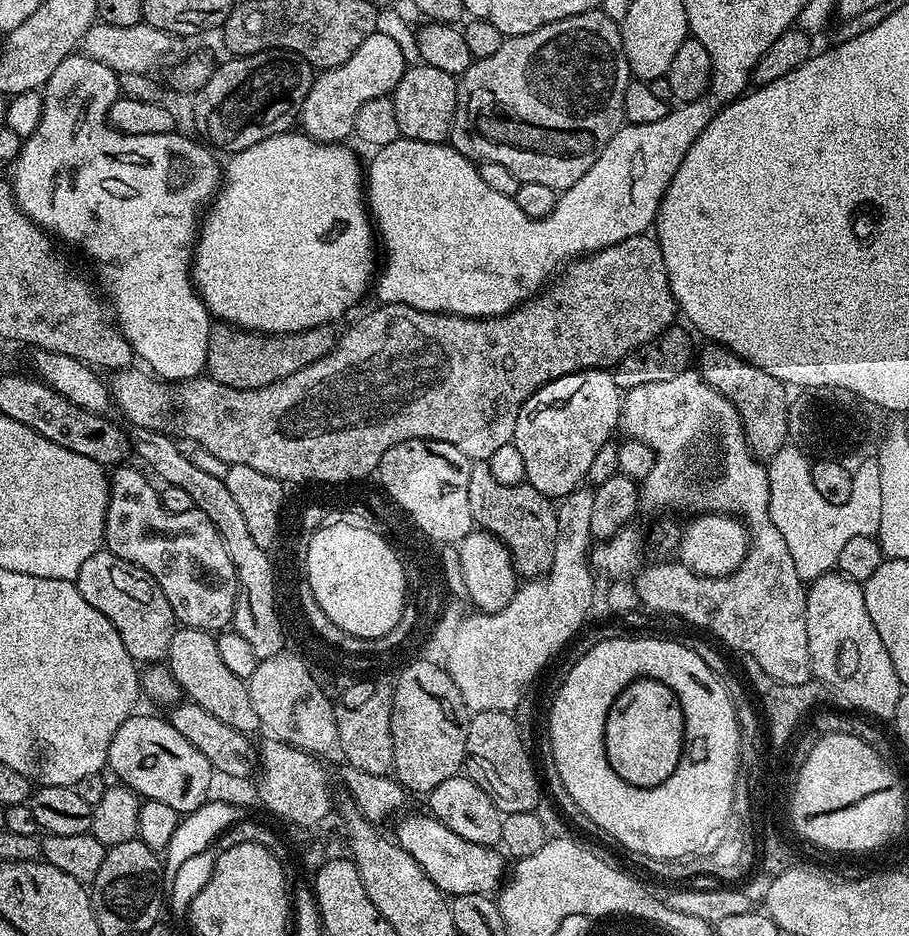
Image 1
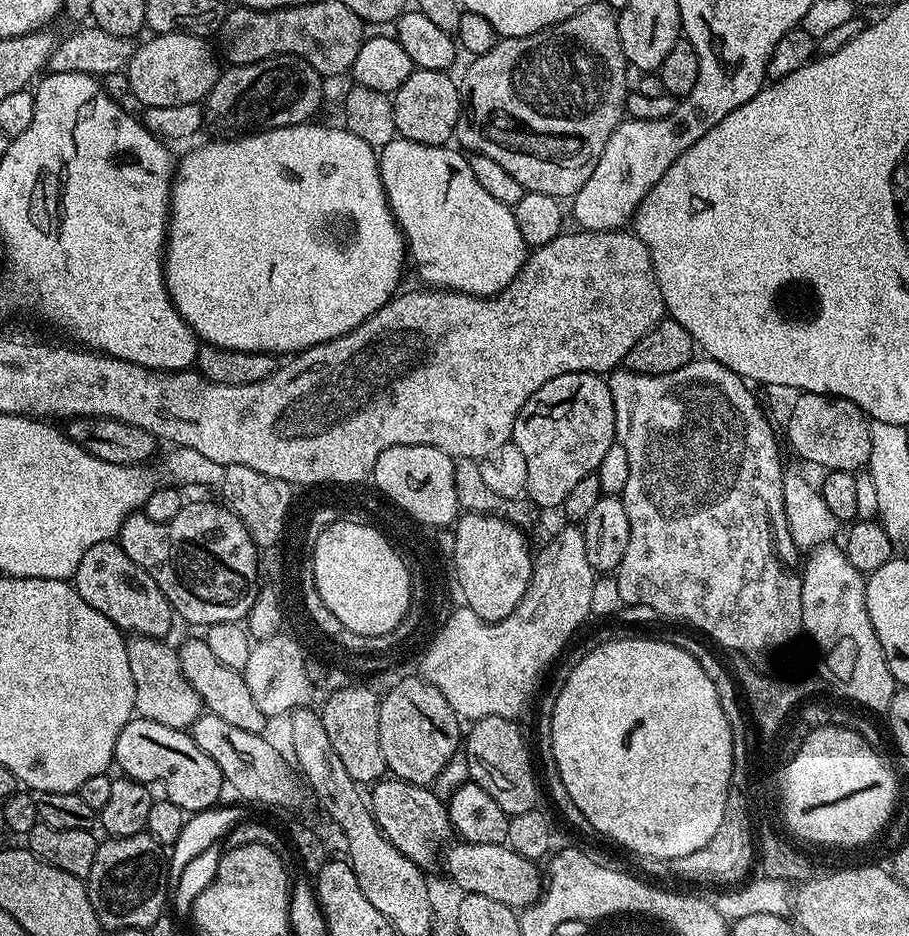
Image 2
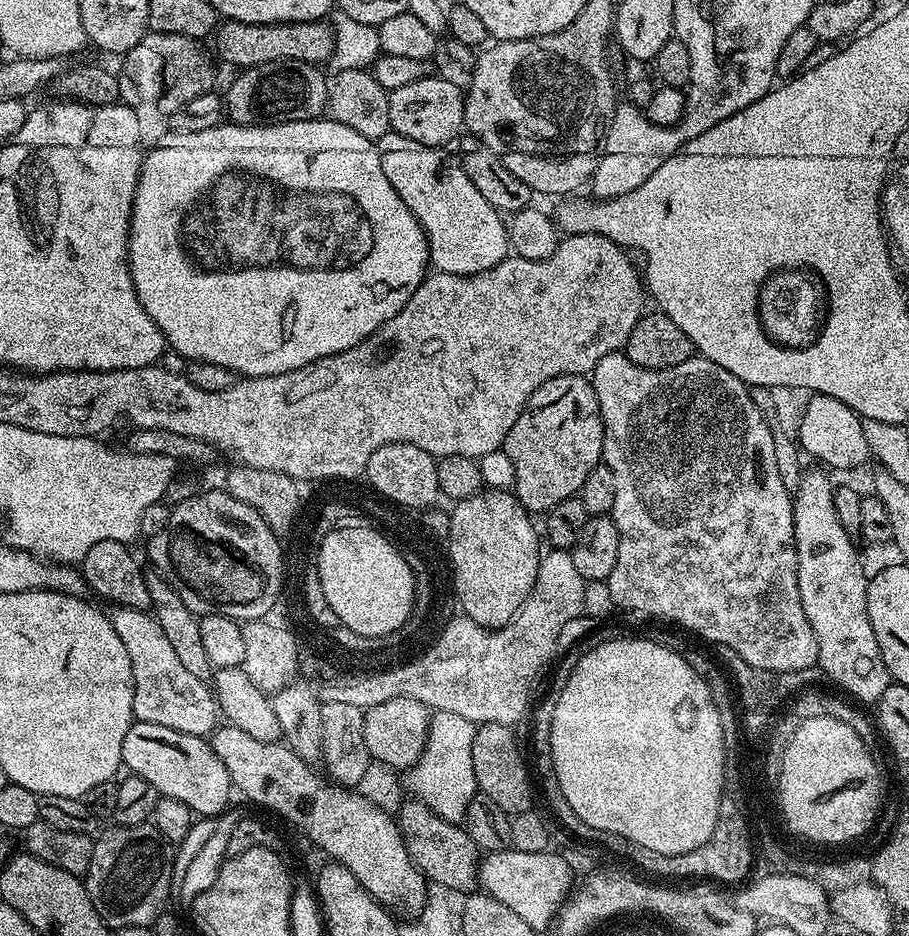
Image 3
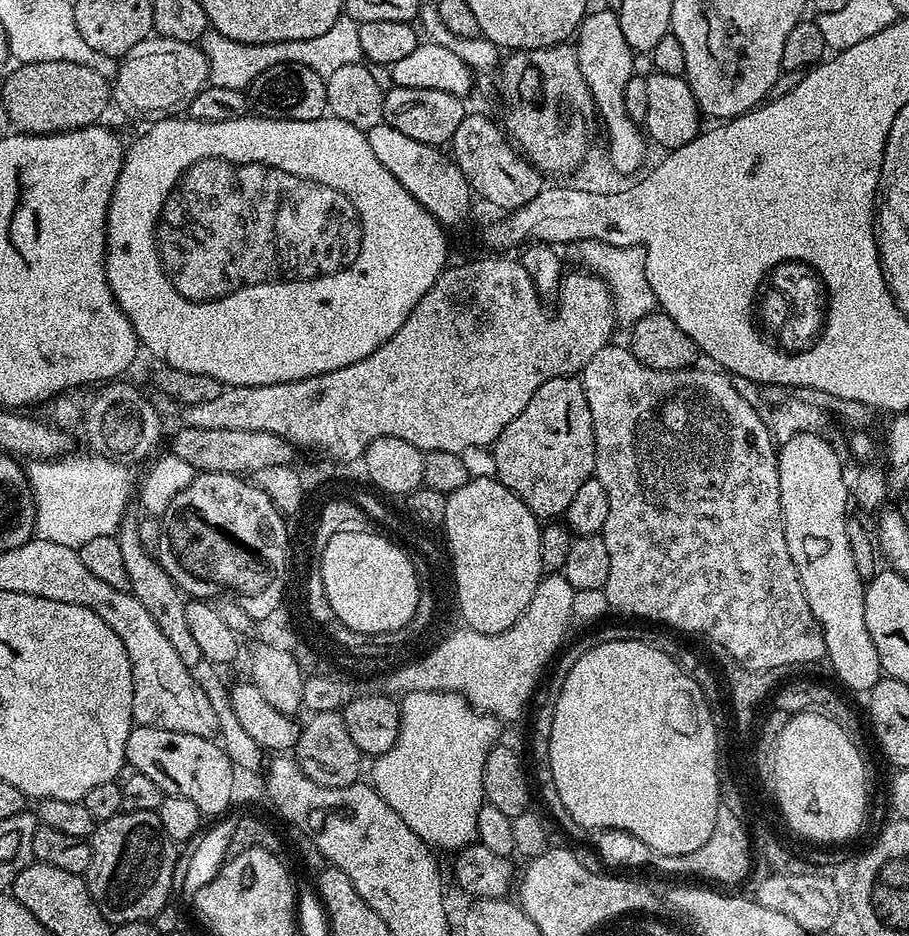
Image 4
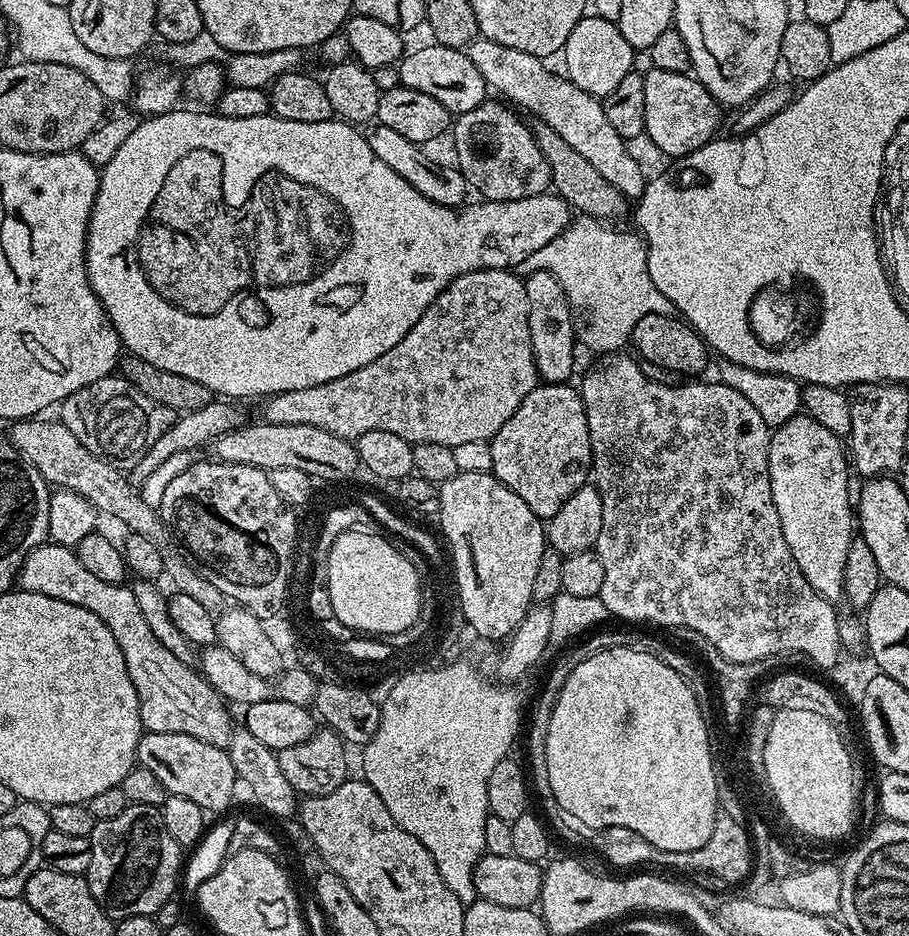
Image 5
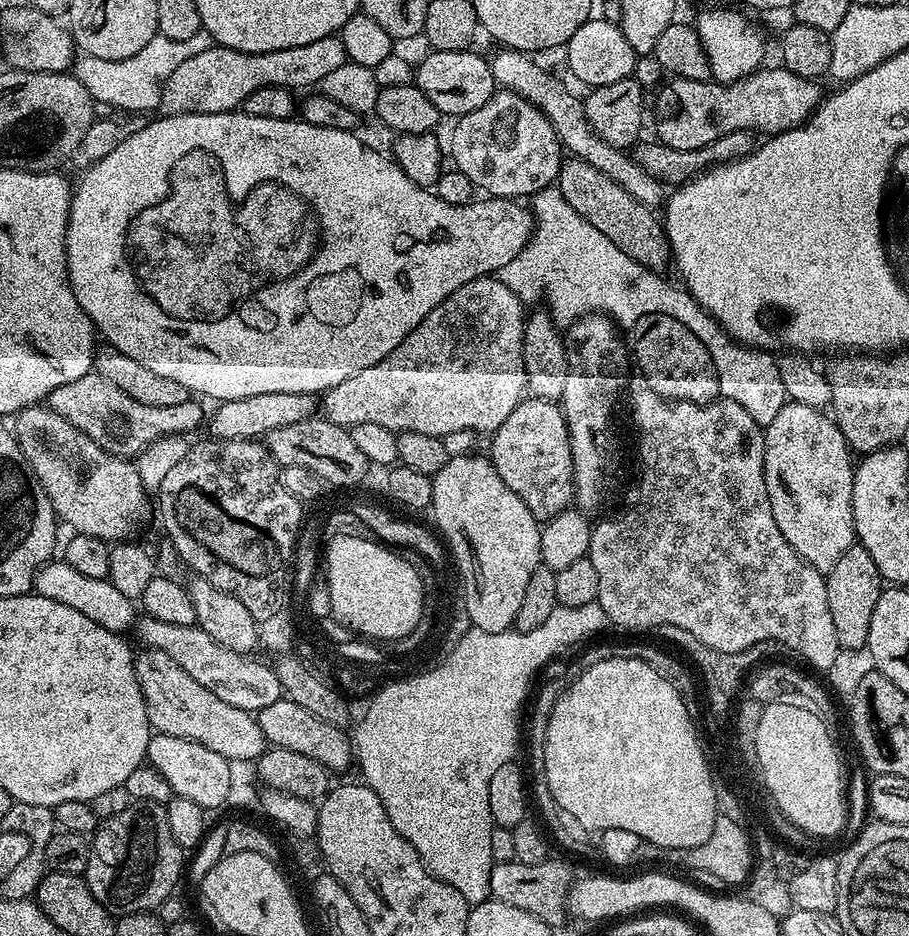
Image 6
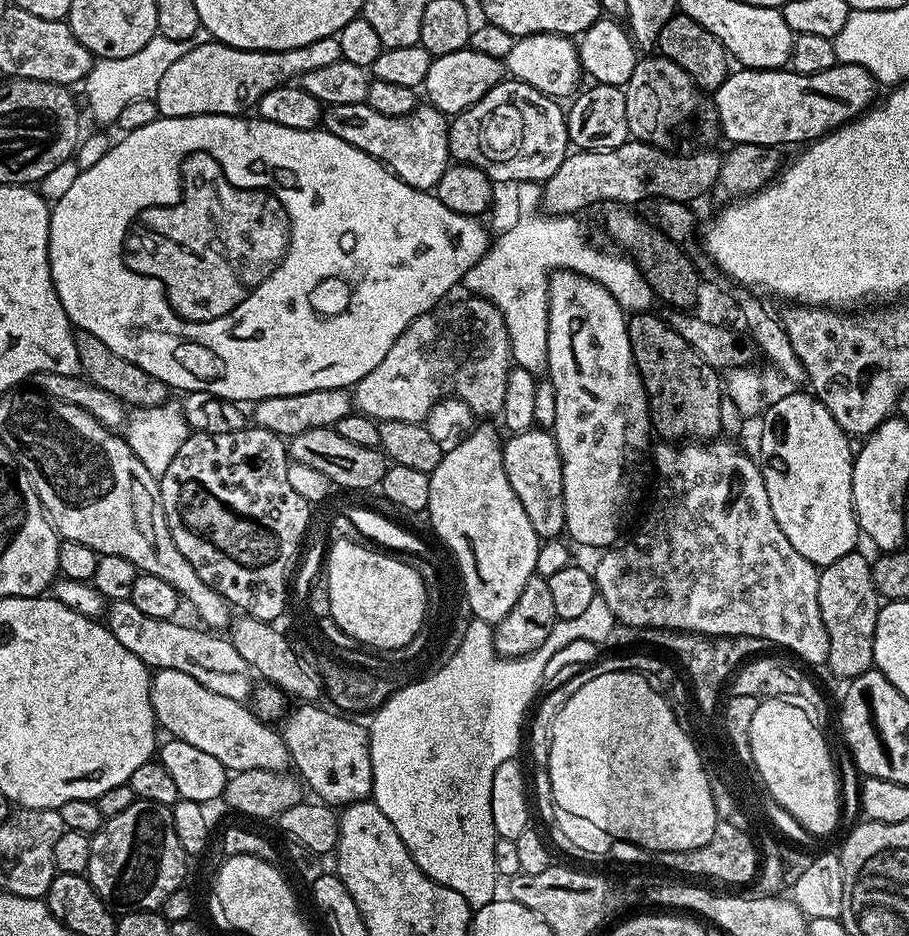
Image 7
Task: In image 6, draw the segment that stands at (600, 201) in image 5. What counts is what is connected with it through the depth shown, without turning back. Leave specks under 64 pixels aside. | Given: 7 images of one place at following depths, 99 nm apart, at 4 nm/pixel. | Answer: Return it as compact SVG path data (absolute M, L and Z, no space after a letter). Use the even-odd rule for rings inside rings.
M571 157L561 163L556 187L566 198L566 202L569 202L586 222L597 227L622 253L630 254L636 262L652 271L665 271L667 264L669 267L672 260L671 248L659 215L640 200L636 200L616 181L584 160Z

